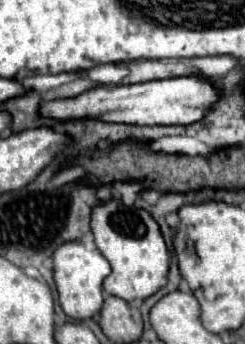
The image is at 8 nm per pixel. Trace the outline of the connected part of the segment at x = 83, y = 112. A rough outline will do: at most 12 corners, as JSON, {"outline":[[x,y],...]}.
{"outline":[[180,76],[42,101],[56,120],[194,124],[220,100]]}

